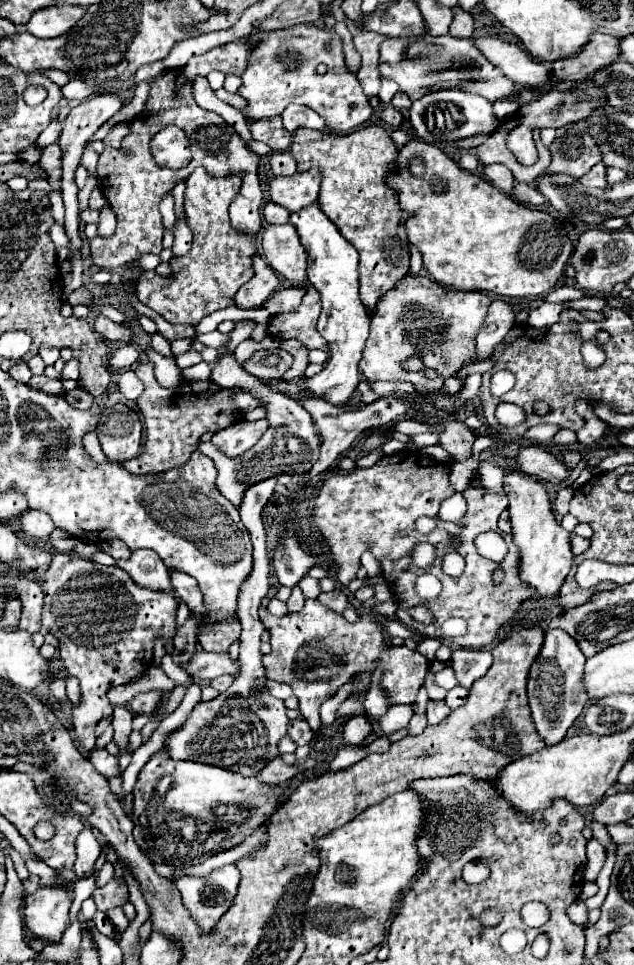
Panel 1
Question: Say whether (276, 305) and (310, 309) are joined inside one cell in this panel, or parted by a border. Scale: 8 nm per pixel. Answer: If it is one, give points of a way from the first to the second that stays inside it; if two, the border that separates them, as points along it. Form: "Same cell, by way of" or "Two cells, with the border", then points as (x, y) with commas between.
Two cells, with the border (271, 316), (278, 316), (279, 314), (285, 313), (294, 313), (295, 310), (298, 309), (298, 307), (303, 303), (304, 295), (307, 293), (308, 289)

